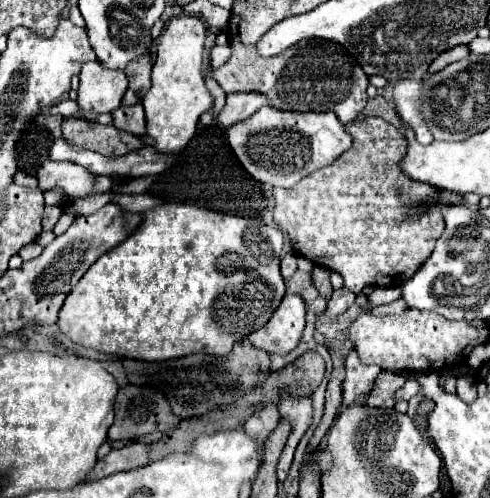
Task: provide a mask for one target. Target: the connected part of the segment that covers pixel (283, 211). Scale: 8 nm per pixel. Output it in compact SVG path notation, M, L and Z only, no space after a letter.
M383 118L353 120L345 130L353 136L353 146L333 164L289 190L273 190L273 218L289 234L297 254L339 272L351 292L359 294L365 286L401 286L421 268L443 234L443 206L461 204L463 194L409 180L399 170L407 140Z

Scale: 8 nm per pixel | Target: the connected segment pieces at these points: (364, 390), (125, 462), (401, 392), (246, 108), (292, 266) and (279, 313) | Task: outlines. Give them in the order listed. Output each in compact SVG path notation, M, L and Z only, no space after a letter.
M355 350L349 352L347 362L345 362L345 382L343 382L343 406L353 404L357 398L367 396L371 392L371 386L381 372L377 366L365 366L359 362L359 356Z
M143 442L131 444L119 450L111 450L103 460L97 460L95 468L85 476L85 480L87 482L101 480L115 472L127 472L127 470L133 470L145 464L147 464L147 444Z
M409 378L409 380L405 382L405 386L397 390L395 396L397 396L399 400L409 400L409 398L413 398L413 396L419 394L419 392L421 392L421 384L419 384L415 378Z
M233 92L227 94L227 104L221 110L217 122L219 126L231 126L235 122L245 120L253 112L257 112L267 102L267 96L261 92Z
M294 253L287 254L280 262L280 271L284 279L291 277L297 270L297 256Z
M287 294L271 320L255 330L249 340L253 346L269 354L289 354L297 348L305 328L305 304L297 294Z

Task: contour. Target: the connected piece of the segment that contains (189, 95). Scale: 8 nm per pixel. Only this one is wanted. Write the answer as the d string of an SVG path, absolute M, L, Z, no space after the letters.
M181 14L169 20L169 28L159 36L157 60L153 66L153 82L143 98L147 136L153 138L155 148L165 154L177 154L187 146L197 130L199 116L213 108L213 96L205 86L203 50L207 38L207 24L199 16Z

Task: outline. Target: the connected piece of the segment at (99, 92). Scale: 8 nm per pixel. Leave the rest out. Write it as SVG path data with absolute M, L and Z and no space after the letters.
M99 60L85 62L79 74L79 96L77 104L85 112L85 120L95 120L101 112L111 112L121 106L123 94L129 86L129 80L123 70L105 68Z

